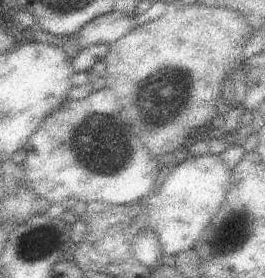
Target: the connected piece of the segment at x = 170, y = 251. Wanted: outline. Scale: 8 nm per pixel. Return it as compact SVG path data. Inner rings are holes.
M220 155L192 156L173 166L171 176L153 196L147 216L147 227L153 230L165 258L170 259L195 247L203 230L221 208L230 188L230 179L230 169Z

